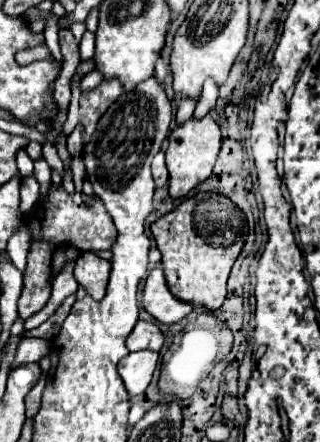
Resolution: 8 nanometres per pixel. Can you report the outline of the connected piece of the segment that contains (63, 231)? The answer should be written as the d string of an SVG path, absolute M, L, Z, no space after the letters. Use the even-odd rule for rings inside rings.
M51 188L49 200L37 202L29 214L25 214L27 222L33 228L33 244L27 256L27 270L23 274L23 292L19 298L19 318L27 320L37 314L51 296L51 284L55 276L65 268L65 264L77 258L83 252L91 250L109 250L117 238L115 224L107 214L103 202L95 196L87 196L83 192L67 194L63 188ZM39 210L45 210L45 216L39 216Z

